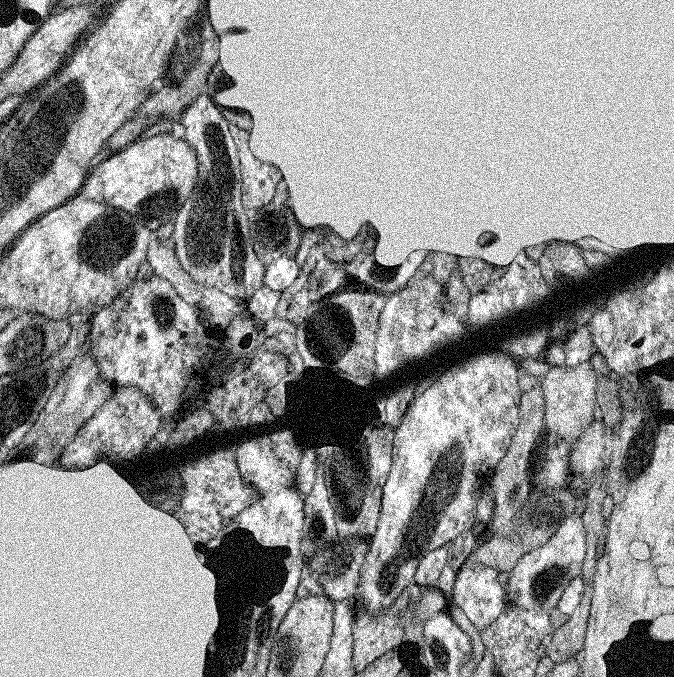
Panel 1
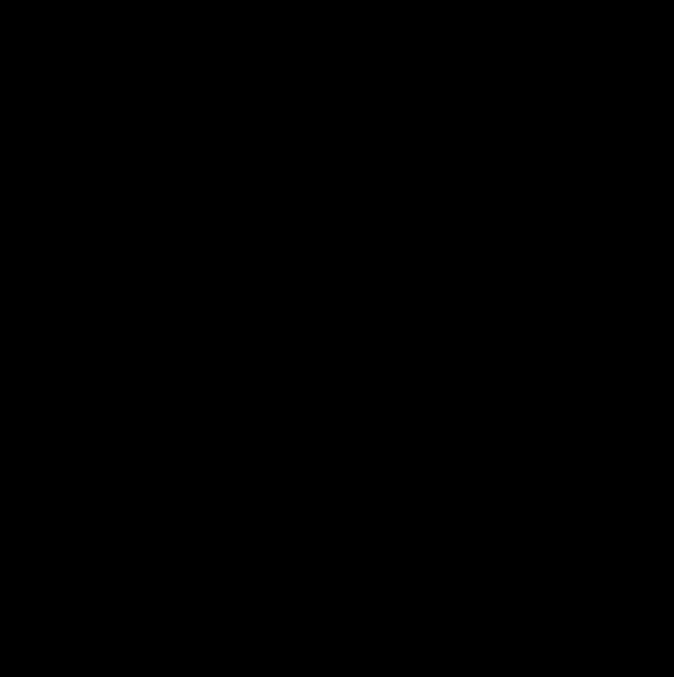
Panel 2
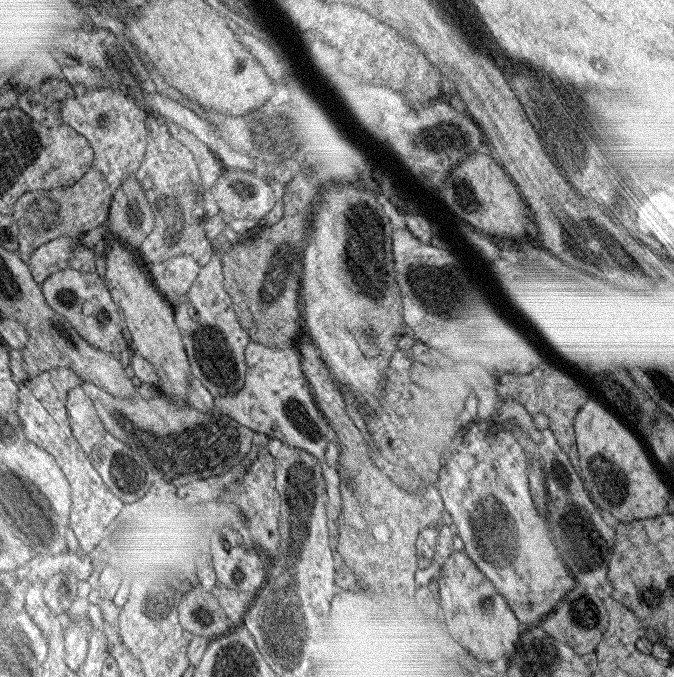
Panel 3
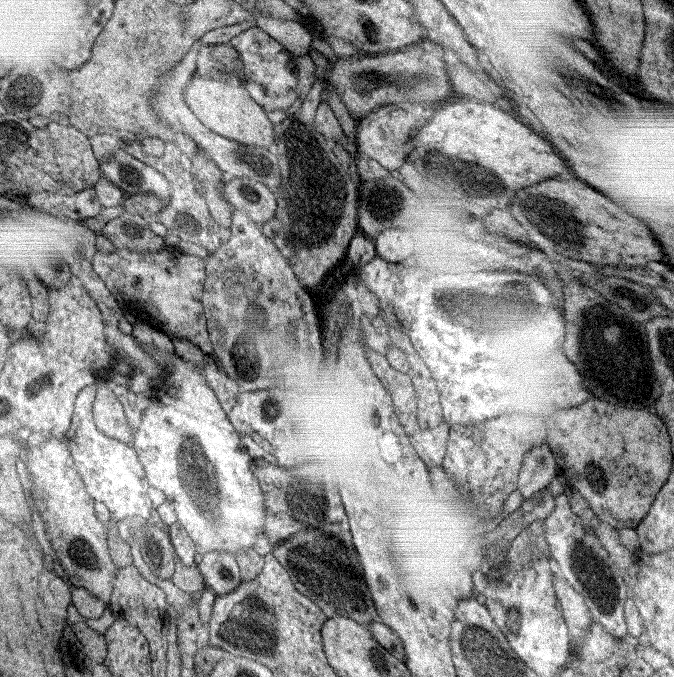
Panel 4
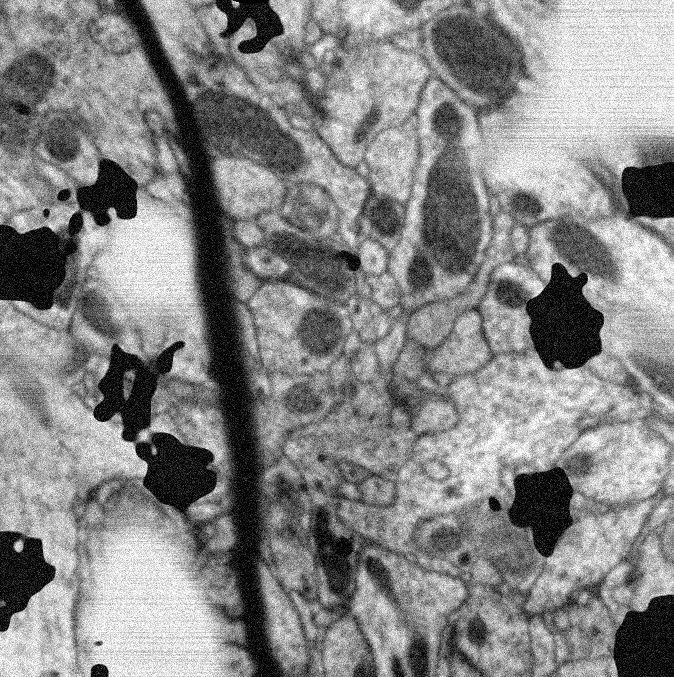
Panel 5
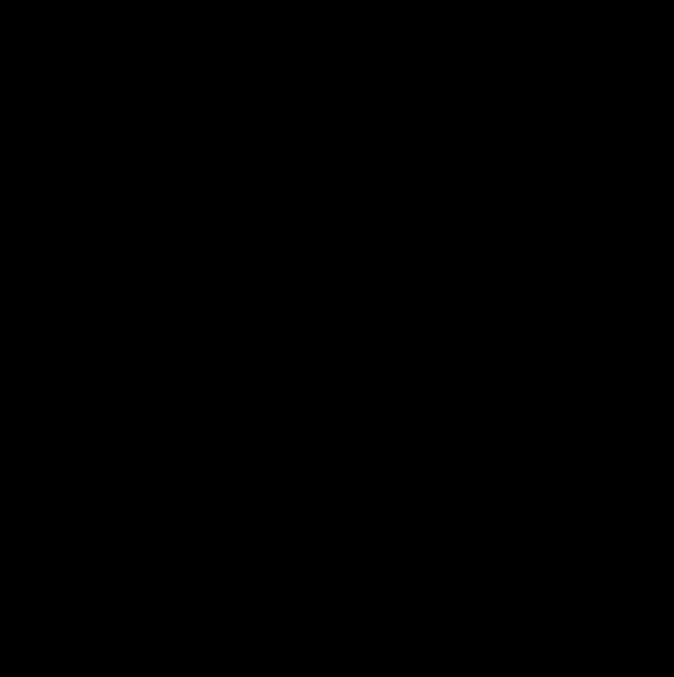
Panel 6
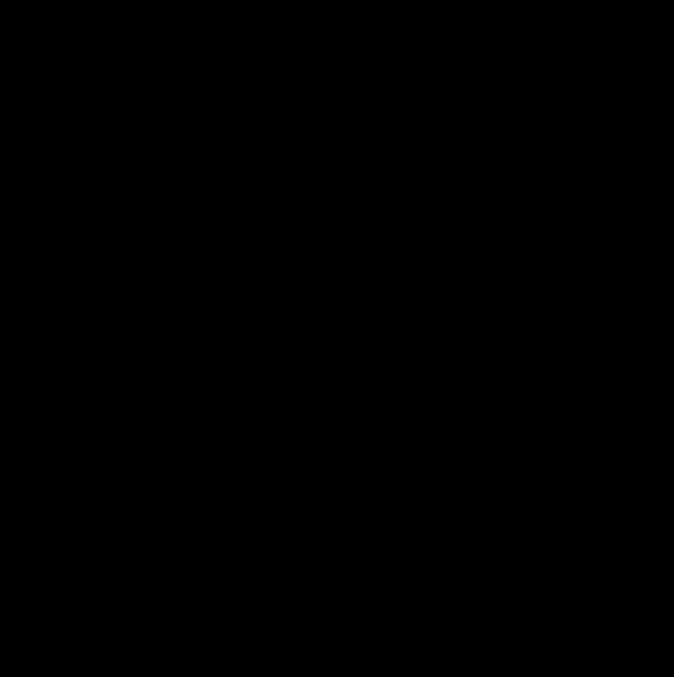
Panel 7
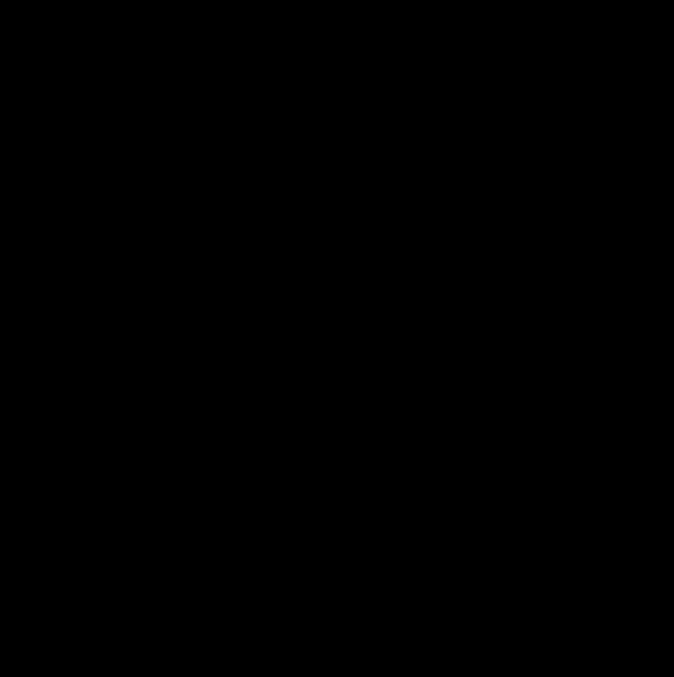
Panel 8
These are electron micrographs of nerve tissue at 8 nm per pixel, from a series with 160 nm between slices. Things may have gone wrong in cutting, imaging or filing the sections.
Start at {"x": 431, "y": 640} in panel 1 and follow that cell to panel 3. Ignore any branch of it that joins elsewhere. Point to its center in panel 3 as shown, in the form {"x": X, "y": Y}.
{"x": 291, "y": 622}

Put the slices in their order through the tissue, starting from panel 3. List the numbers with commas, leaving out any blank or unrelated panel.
3, 4, 1, 5

